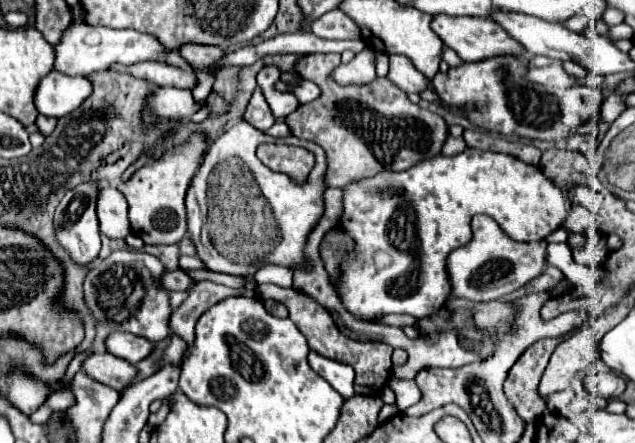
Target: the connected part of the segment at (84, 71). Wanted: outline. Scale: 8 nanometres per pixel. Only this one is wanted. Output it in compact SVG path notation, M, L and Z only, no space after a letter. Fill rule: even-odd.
M72 23L72 27L62 35L60 43L56 45L56 71L64 71L70 75L90 75L94 71L106 69L114 63L132 65L140 61L158 61L164 65L178 67L182 71L192 71L192 65L180 57L180 53L164 51L164 45L154 39L154 35L140 33L134 29L112 29L112 27L92 27Z

